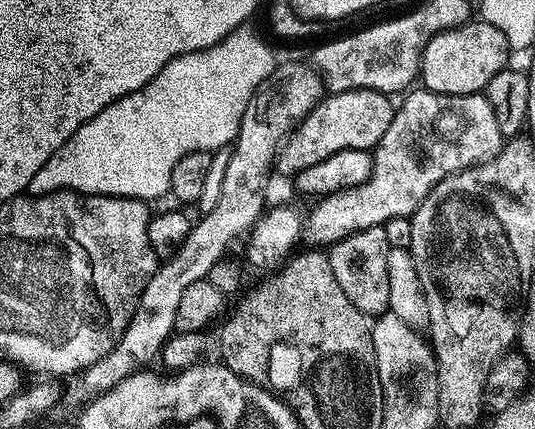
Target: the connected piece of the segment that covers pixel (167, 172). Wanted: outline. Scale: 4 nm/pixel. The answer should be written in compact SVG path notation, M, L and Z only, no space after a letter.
M244 24L229 32L217 44L204 50L171 58L149 84L121 96L113 104L101 108L93 120L82 122L69 140L33 176L26 193L52 194L55 190L76 190L78 194L111 194L114 198L152 200L166 195L171 188L173 168L181 156L202 150L217 151L230 147L241 128L245 108L254 99L259 87L270 79L277 59L267 42Z

